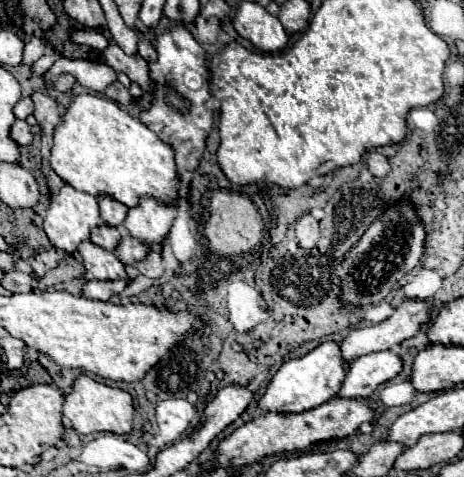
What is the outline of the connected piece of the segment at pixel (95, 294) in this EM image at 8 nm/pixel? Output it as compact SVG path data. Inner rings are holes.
M88 280L82 288L82 294L92 300L110 300L112 296L118 296L126 288L126 282L94 282Z

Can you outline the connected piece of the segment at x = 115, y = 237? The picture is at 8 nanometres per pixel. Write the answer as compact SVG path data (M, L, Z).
M106 224L98 226L98 230L92 230L92 236L90 236L90 240L92 240L96 246L100 246L100 248L104 248L104 250L108 250L108 252L118 246L120 238L122 238L122 236L120 236L118 228L110 230L110 226L106 226Z

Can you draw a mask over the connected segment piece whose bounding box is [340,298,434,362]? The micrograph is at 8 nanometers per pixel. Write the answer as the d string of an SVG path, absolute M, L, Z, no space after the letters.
M406 298L406 300L402 300L400 306L394 310L394 314L392 314L388 320L384 320L384 322L380 322L380 324L376 324L376 326L358 328L358 330L354 330L348 338L344 338L344 340L340 342L340 346L342 346L342 356L352 362L354 358L360 358L360 356L370 354L370 352L390 350L392 346L400 344L402 340L416 336L418 330L422 328L422 324L426 324L426 322L430 320L430 310L432 310L432 306L434 306L434 304L432 304L430 300L416 300L416 298Z

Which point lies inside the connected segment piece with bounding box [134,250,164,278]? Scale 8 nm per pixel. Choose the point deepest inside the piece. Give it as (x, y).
(153, 268)

